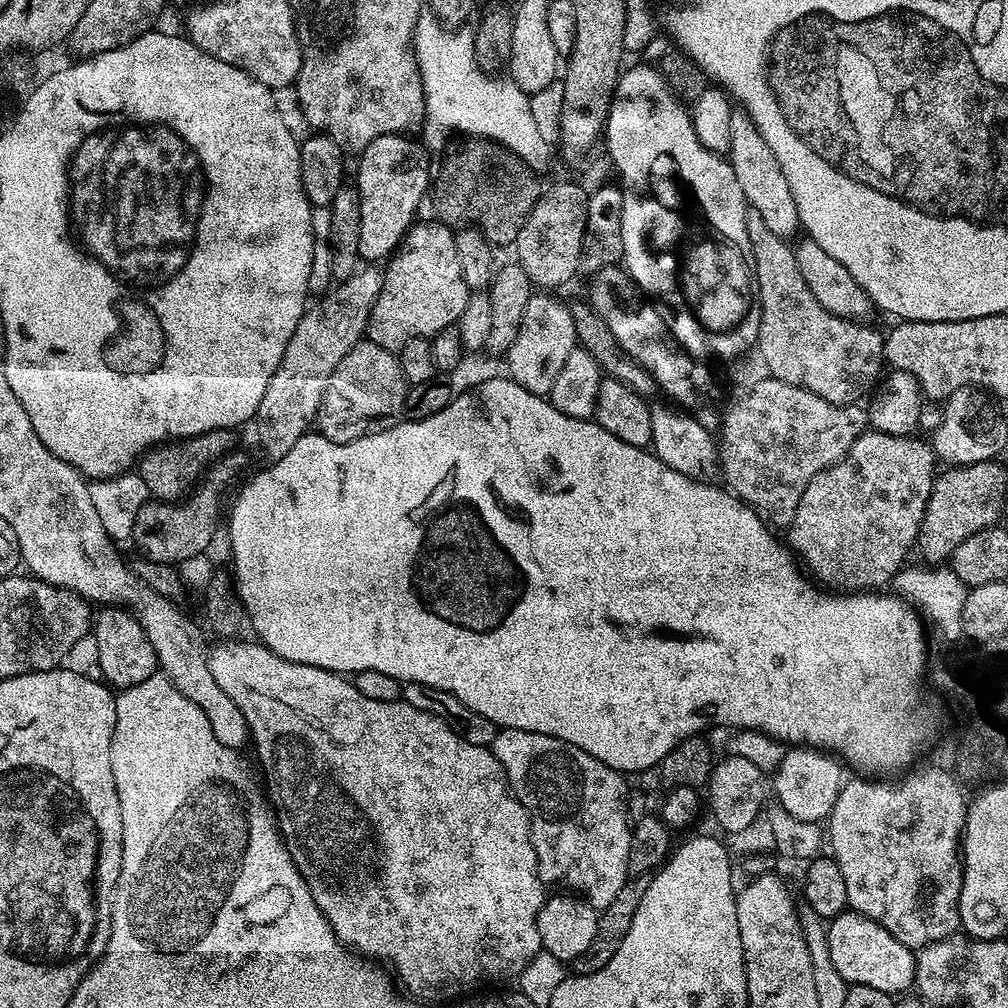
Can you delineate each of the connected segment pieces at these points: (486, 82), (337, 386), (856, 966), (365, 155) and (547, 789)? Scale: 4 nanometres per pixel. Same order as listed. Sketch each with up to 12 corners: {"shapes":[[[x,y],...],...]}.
{"shapes":[[[422,14],[412,52],[422,140],[491,140],[533,172],[552,162],[529,93],[491,80],[473,33]],[[356,344],[326,382],[319,435],[394,427],[409,387],[397,353]],[[851,910],[827,921],[830,959],[849,986],[904,994],[916,956]],[[419,139],[359,153],[361,261],[387,261],[429,195]],[[546,734],[490,751],[536,873],[595,909],[630,879],[625,773]]]}

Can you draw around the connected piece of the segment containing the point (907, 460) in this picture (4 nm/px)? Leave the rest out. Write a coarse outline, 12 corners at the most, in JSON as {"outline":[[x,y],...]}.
{"outline":[[869,430],[802,490],[786,544],[813,581],[905,567],[938,459]]}

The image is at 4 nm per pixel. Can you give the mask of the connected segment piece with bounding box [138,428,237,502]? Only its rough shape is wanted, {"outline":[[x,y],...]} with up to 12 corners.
{"outline":[[219,428],[165,442],[138,461],[149,497],[185,499],[237,447]]}

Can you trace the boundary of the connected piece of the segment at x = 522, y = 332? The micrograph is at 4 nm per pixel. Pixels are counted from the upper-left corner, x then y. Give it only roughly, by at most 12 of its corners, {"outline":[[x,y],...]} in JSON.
{"outline":[[526,304],[507,375],[547,397],[578,347],[571,307]]}

